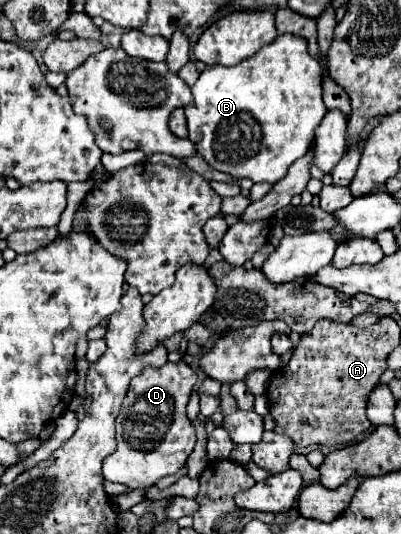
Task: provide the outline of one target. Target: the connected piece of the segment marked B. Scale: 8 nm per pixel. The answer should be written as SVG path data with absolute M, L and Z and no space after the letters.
M293 34L277 36L271 44L263 46L257 54L237 66L207 66L191 92L195 98L185 106L185 116L189 140L195 142L197 152L211 168L253 182L279 182L289 166L307 154L313 144L313 130L327 112L323 104L321 66L311 54L307 54L307 40L295 38Z

